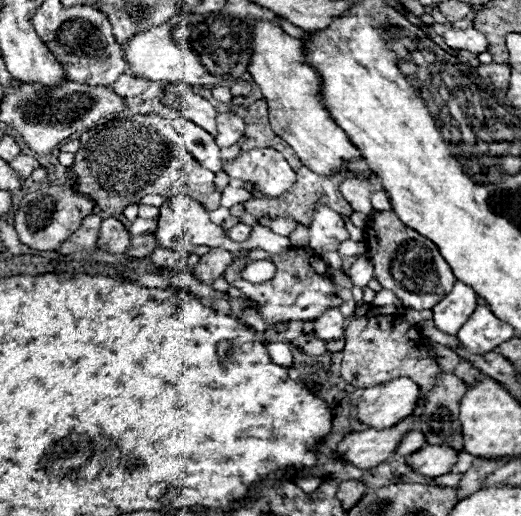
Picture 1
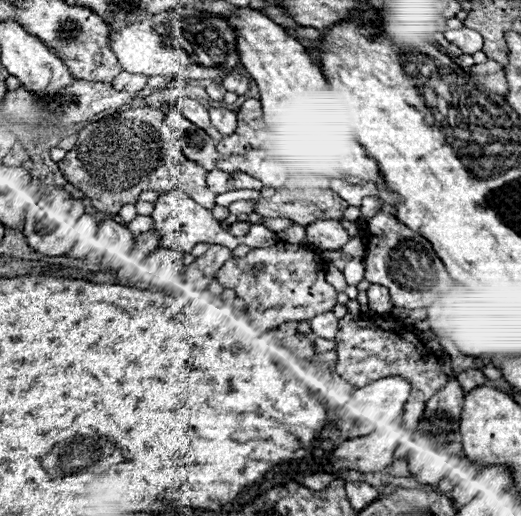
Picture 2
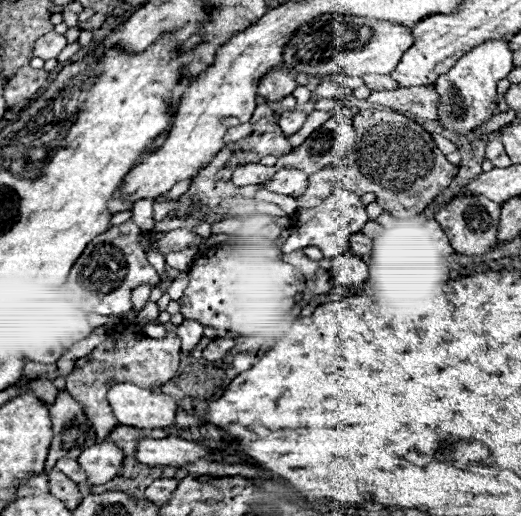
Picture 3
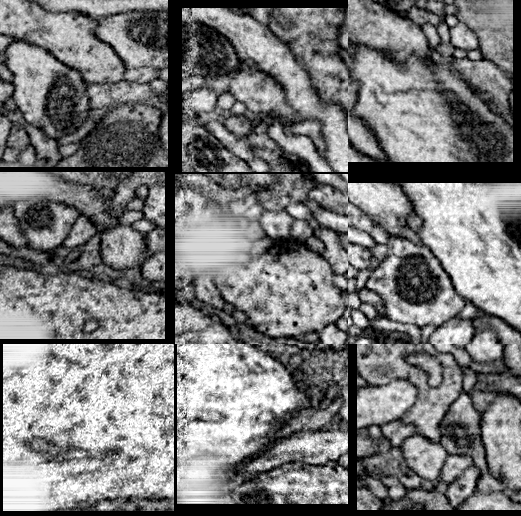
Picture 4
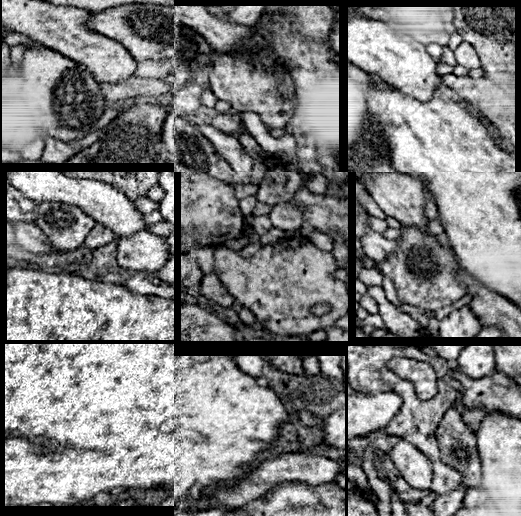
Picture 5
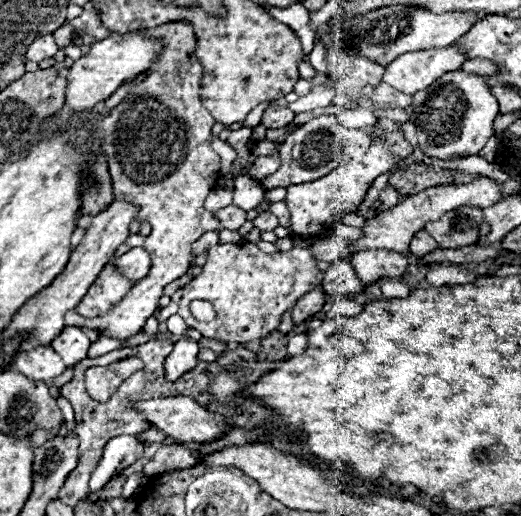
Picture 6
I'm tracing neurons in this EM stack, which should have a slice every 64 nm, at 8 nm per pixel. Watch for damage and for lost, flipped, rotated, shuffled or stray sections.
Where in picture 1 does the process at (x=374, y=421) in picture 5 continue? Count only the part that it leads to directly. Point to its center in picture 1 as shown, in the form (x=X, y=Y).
(x=381, y=407)

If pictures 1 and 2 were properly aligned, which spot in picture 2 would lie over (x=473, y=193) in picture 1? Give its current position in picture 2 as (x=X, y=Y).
(x=468, y=190)

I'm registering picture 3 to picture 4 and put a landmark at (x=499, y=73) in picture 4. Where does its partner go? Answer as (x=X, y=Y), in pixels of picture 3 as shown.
(x=13, y=83)

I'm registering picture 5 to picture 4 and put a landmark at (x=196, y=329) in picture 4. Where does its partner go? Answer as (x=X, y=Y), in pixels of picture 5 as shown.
(x=202, y=325)

